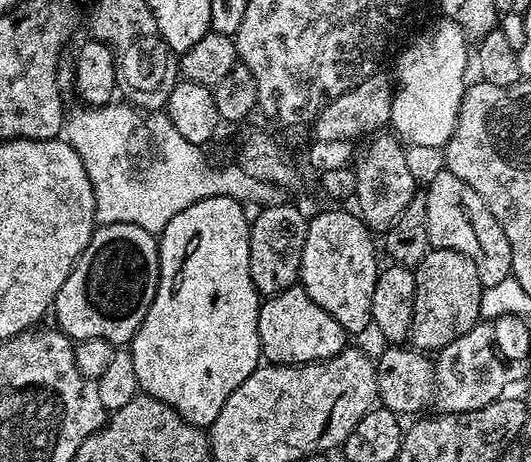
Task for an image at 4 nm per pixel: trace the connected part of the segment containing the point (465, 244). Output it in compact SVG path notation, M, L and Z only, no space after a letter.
M441 168L429 182L429 190L424 191L427 200L427 236L429 245L434 250L454 250L463 252L471 264L479 272L482 287L499 284L513 273L511 264L511 244L507 236L503 236L503 228L499 228L499 220L491 216L491 208L471 188L471 184L463 184L459 176Z

